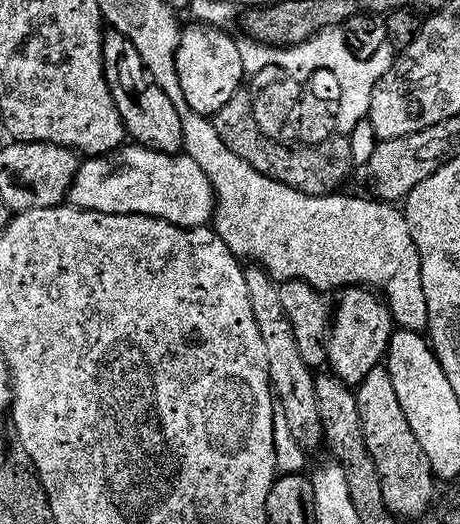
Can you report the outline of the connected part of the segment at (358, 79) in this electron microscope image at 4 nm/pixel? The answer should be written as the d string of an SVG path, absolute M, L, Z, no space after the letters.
M342 28L327 29L326 32L319 33L309 41L291 47L264 45L262 42L244 38L239 41L239 55L242 57L244 73L249 77L257 75L265 68L280 67L295 82L307 85L310 82L309 79L318 72L332 73L343 97L339 113L335 117L336 131L341 137L349 137L359 122L367 119L374 88L379 84L382 76L390 70L394 61L391 45L383 46L379 52L368 59L354 56L346 44Z

